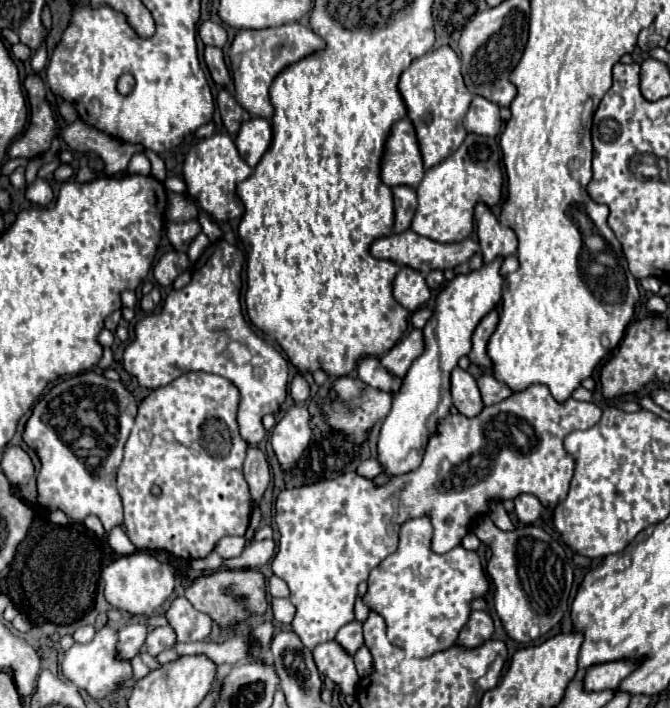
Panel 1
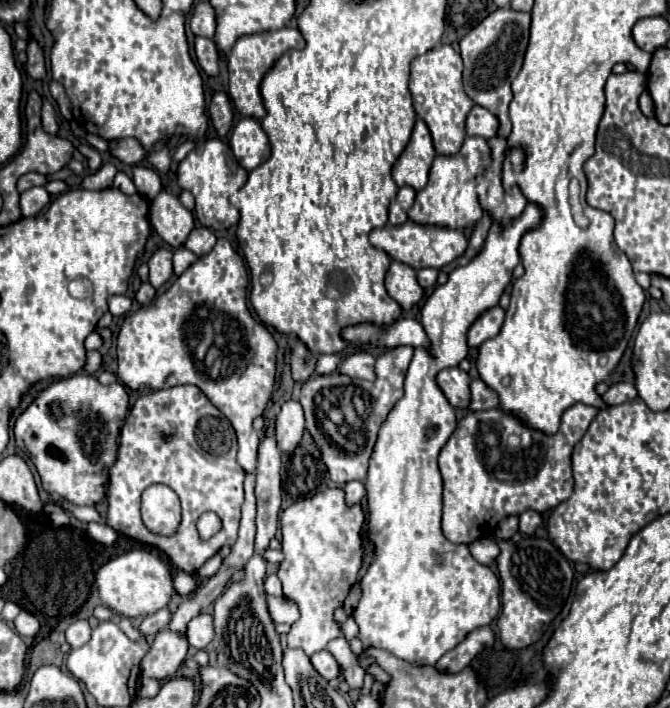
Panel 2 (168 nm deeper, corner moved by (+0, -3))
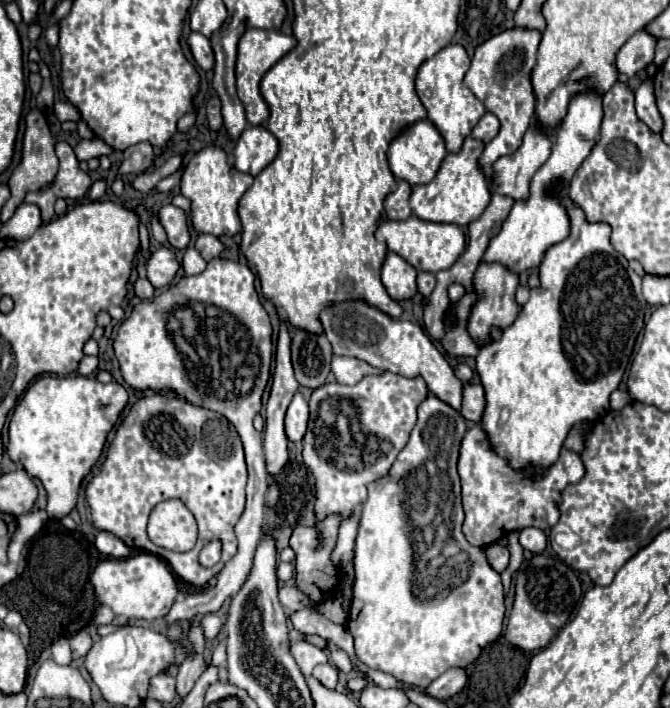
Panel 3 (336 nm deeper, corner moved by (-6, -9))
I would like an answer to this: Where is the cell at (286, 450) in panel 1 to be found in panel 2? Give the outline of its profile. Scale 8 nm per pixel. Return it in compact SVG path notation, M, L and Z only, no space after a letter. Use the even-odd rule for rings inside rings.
M288 400L282 404L276 416L276 440L282 452L292 452L304 434L304 412L298 400Z

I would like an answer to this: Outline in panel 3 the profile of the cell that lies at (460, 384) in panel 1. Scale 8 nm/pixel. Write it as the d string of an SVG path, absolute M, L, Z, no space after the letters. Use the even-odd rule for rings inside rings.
M360 300L332 304L322 310L320 320L336 356L354 356L380 370L396 372L408 378L420 374L440 400L450 404L454 410L460 410L464 382L454 374L454 368L446 362L442 352L436 350L432 338L418 324L408 320L392 320Z

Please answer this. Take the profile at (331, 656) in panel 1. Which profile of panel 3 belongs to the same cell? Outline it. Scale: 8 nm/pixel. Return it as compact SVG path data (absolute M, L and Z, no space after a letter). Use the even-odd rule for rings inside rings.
M326 662L326 664L320 664L314 668L312 672L314 678L318 678L326 688L336 688L338 684L338 668L332 664L332 662Z

